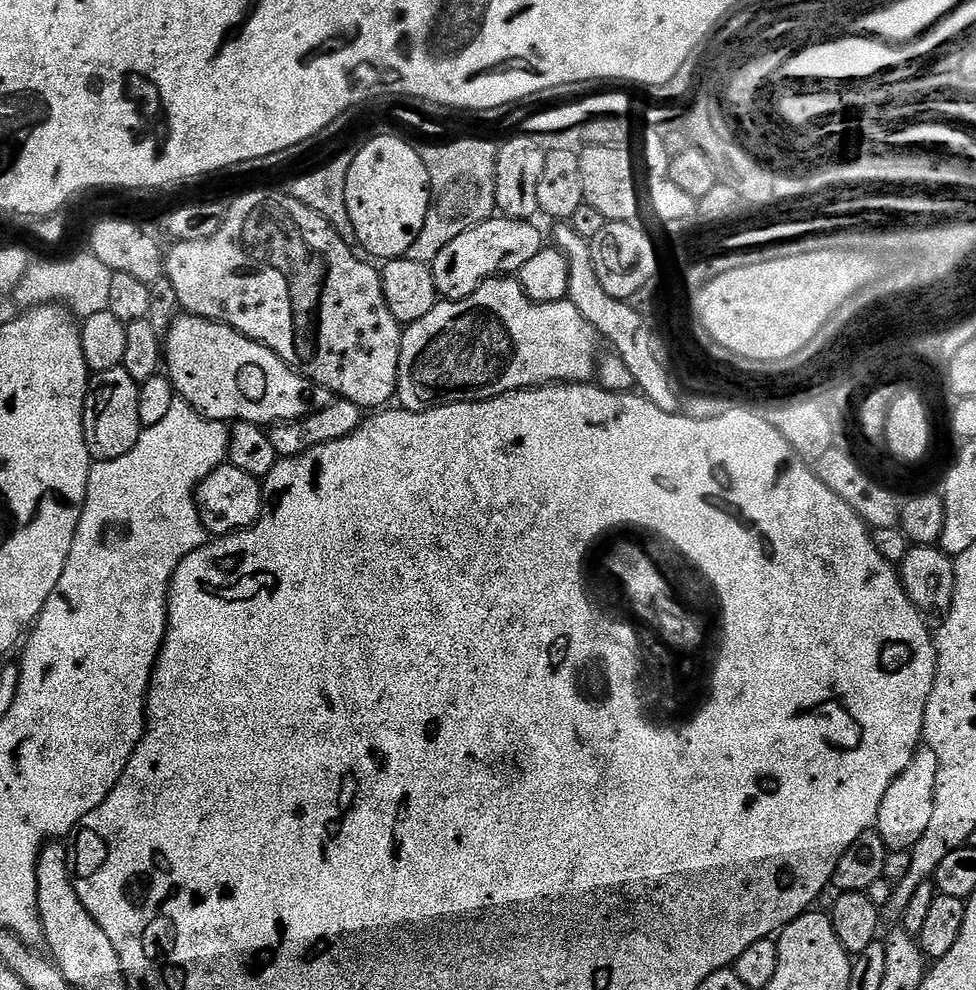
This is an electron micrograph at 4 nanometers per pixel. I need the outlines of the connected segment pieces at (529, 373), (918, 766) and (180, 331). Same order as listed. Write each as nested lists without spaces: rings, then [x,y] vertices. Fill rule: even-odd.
[[[519,279],[486,280],[465,300],[437,302],[426,318],[403,329],[396,383],[398,400],[409,412],[425,412],[447,404],[489,400],[507,392],[520,392],[523,388],[583,384],[596,374],[596,340],[598,333],[566,298],[549,304],[535,304],[522,290]]]
[[[927,746],[916,749],[914,758],[906,770],[886,790],[886,798],[882,798],[882,806],[878,810],[874,828],[880,833],[885,848],[893,852],[907,852],[912,849],[926,834],[926,826],[930,826],[930,818],[934,814],[934,798],[936,797],[936,779],[938,778],[938,754]]]
[[[180,314],[169,326],[168,336],[166,332],[162,347],[166,357],[166,375],[175,386],[177,397],[186,401],[205,420],[275,426],[281,422],[303,420],[311,412],[321,412],[334,402],[330,390],[319,388],[299,372],[294,372],[286,361],[274,354],[274,350],[246,338],[238,330],[216,320]]]

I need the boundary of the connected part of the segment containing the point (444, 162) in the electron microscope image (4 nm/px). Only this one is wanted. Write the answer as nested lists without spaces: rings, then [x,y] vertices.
[[[456,138],[451,142],[428,142],[425,143],[425,148],[419,149],[422,162],[426,166],[428,171],[428,188],[432,191],[432,201],[428,207],[428,213],[426,214],[426,222],[422,226],[422,234],[418,234],[418,238],[414,238],[414,246],[410,246],[410,250],[407,254],[407,259],[414,262],[422,262],[426,265],[431,265],[434,258],[438,258],[438,254],[442,254],[442,250],[446,250],[446,246],[450,246],[450,242],[454,242],[454,238],[458,238],[458,234],[466,234],[466,230],[470,230],[474,226],[478,226],[482,222],[493,219],[497,215],[498,209],[496,206],[496,163],[498,162],[498,154],[500,149],[497,141],[492,138]]]

